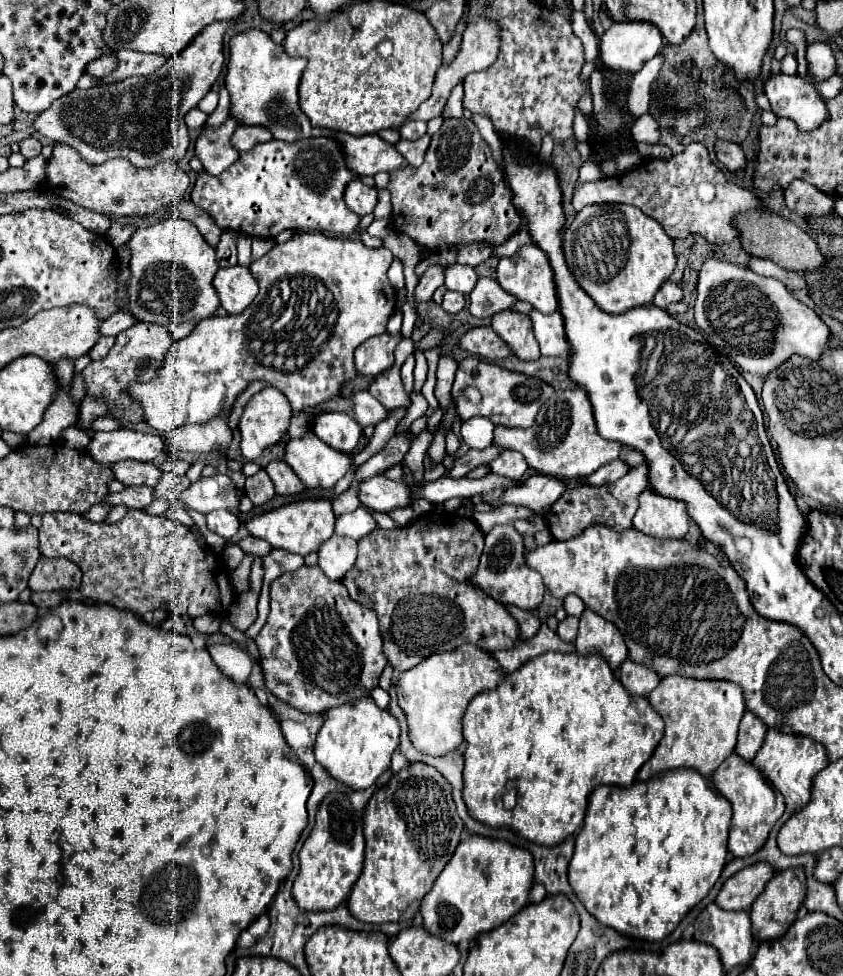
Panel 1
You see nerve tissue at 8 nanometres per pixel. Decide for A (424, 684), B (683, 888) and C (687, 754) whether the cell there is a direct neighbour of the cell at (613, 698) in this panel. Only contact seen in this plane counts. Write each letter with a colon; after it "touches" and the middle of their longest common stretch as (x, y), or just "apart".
A: touches (470, 701)
B: touches (590, 794)
C: touches (660, 738)

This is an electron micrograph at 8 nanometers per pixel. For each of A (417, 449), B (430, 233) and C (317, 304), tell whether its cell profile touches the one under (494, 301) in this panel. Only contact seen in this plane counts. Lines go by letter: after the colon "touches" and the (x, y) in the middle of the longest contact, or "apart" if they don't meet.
A: apart
B: apart
C: apart

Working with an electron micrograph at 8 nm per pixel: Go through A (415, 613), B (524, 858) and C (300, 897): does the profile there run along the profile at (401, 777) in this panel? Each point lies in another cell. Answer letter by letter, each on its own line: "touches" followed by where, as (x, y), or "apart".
A: apart
B: touches (440, 873)
C: touches (363, 858)

